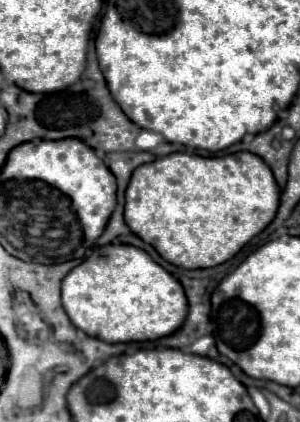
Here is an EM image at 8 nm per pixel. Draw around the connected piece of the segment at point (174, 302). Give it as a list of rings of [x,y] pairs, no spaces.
[[[105,244],[105,246],[99,246],[93,250],[93,254],[89,258],[85,258],[79,266],[75,266],[61,282],[61,300],[63,300],[63,308],[69,316],[69,320],[79,328],[83,330],[87,336],[93,336],[93,338],[99,338],[103,342],[109,342],[109,344],[115,344],[115,342],[145,342],[145,340],[157,340],[157,338],[163,338],[163,336],[169,336],[173,334],[185,320],[187,316],[187,298],[185,298],[185,292],[181,288],[181,284],[165,270],[161,268],[157,262],[151,260],[151,256],[135,246],[129,246],[129,244]]]

